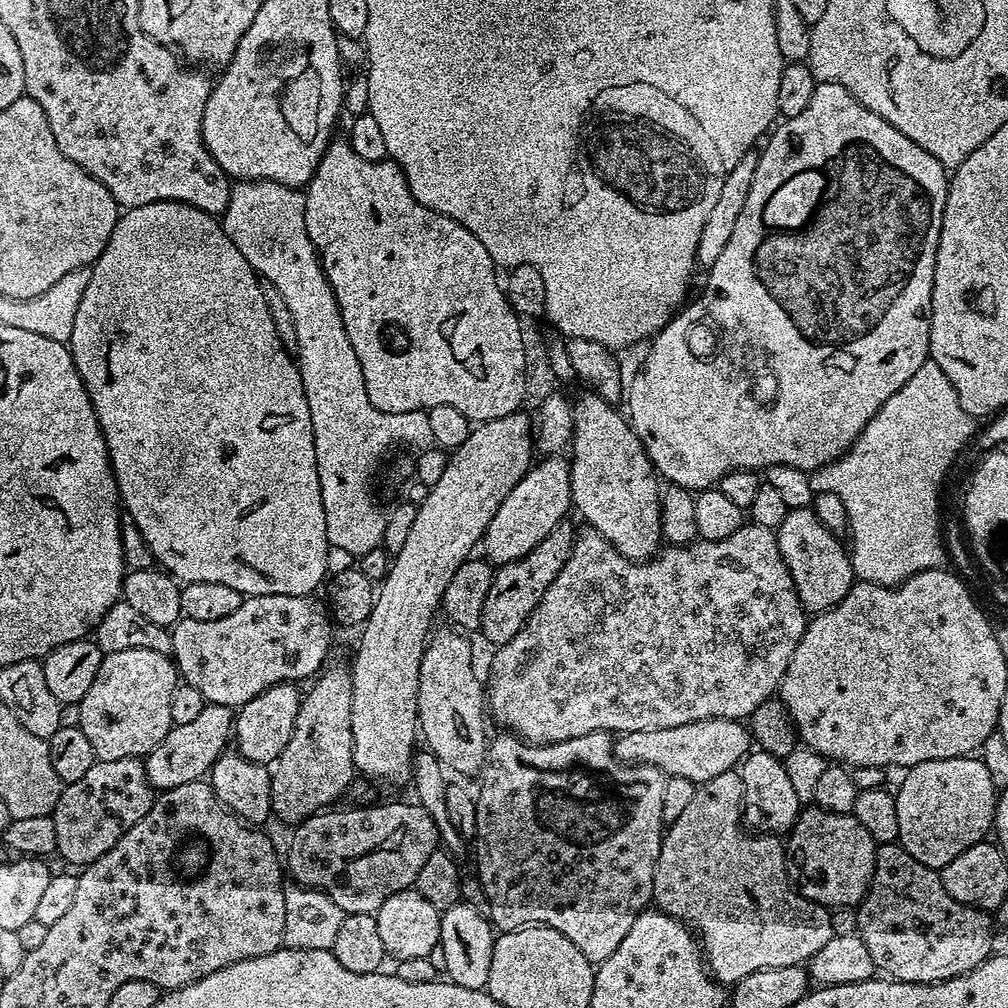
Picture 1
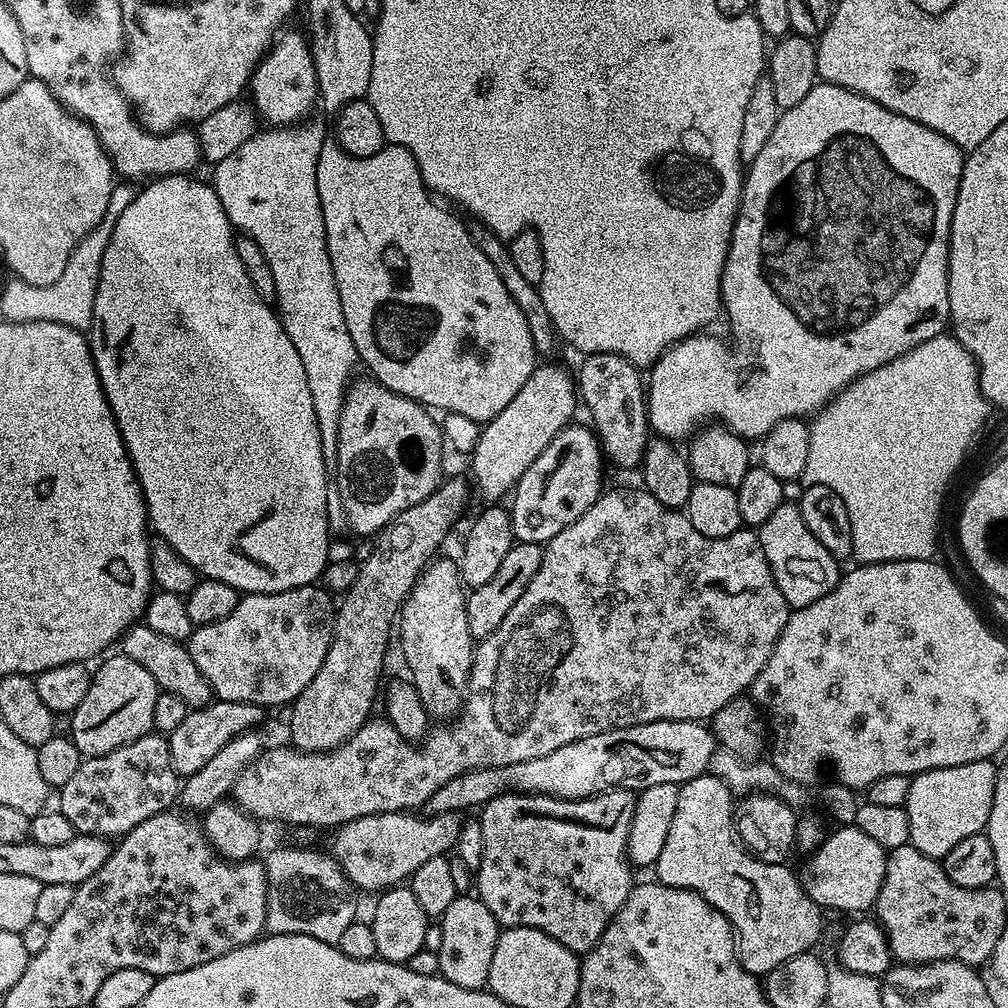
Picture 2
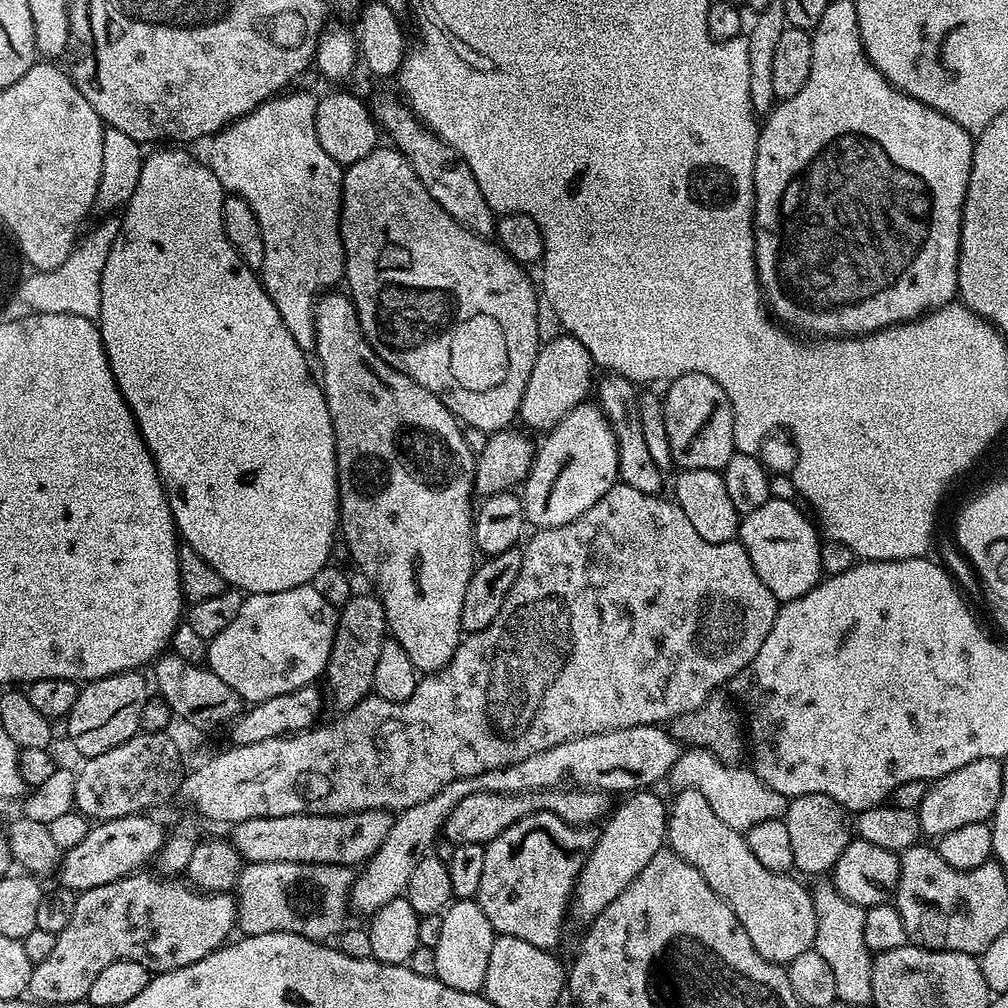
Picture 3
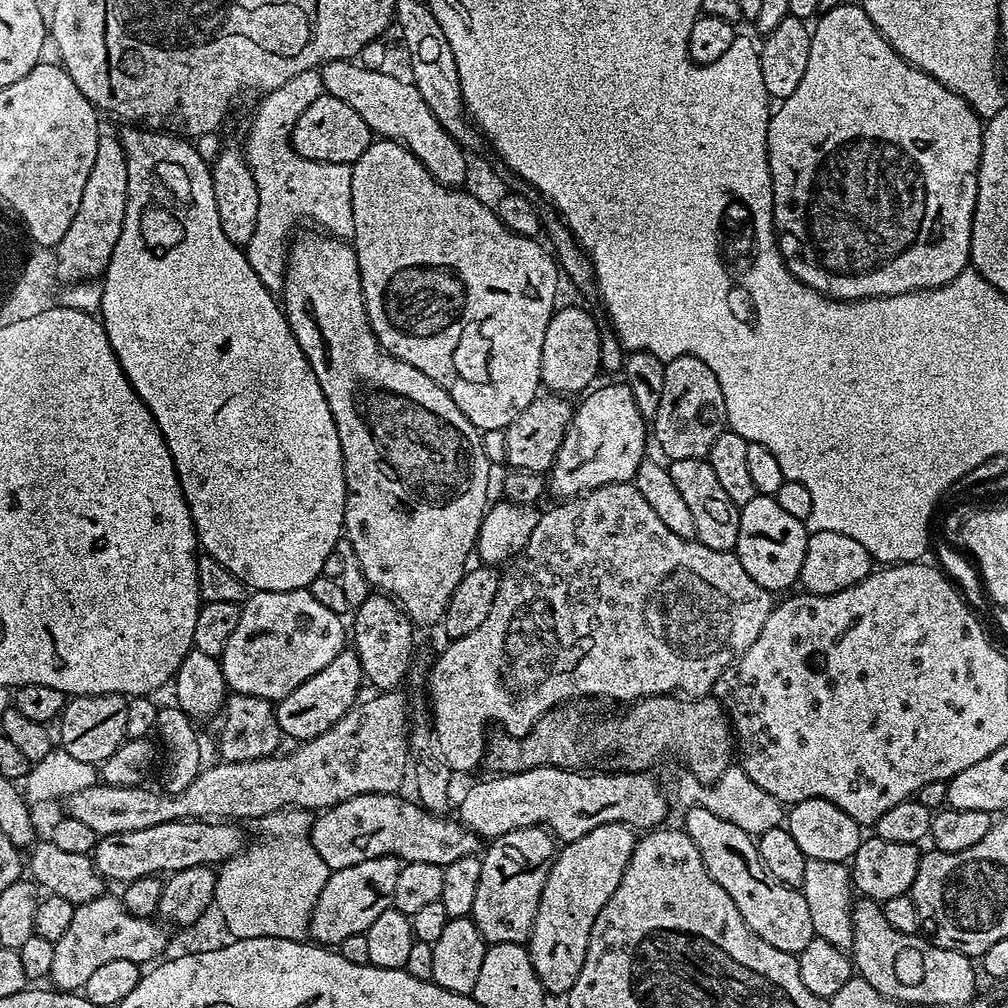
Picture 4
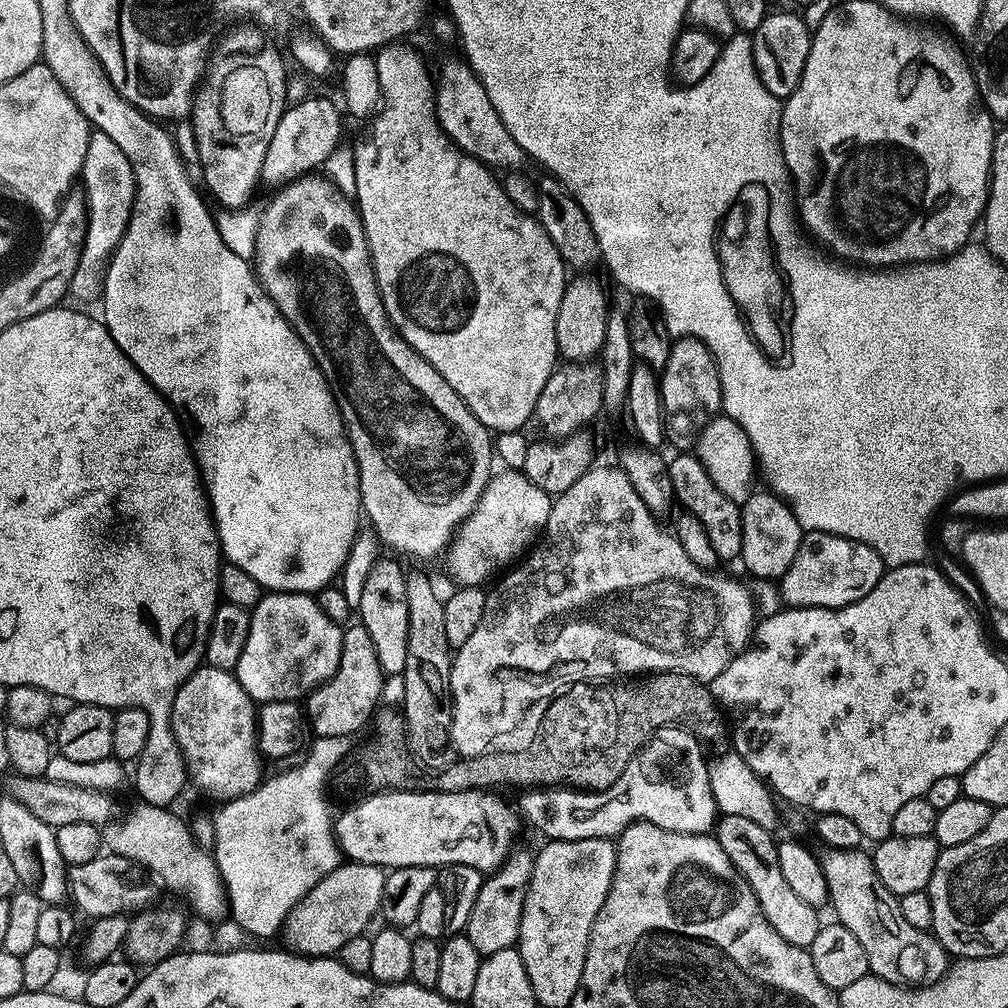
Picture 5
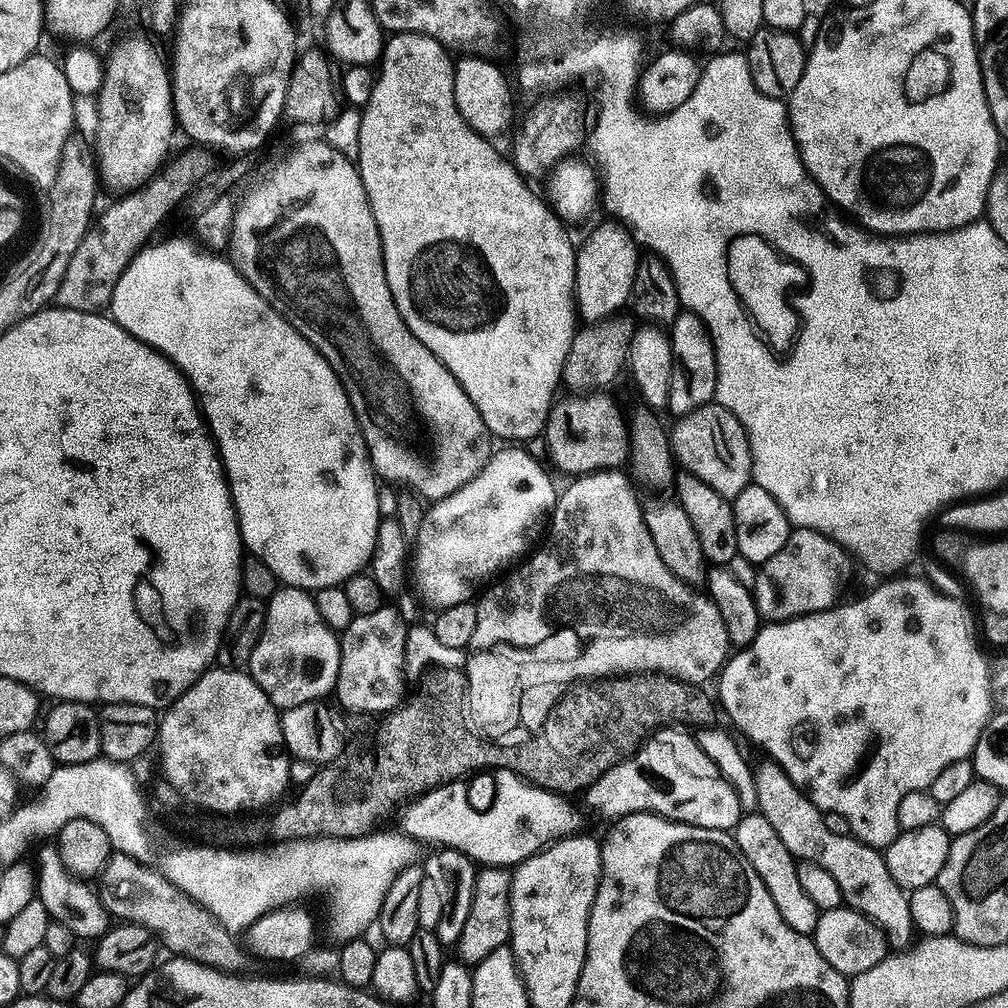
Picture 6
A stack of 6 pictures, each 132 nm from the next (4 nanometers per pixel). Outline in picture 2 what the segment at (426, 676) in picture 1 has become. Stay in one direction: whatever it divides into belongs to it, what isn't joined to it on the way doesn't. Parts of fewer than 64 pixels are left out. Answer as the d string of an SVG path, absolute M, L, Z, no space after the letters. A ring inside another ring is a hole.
M433 559L420 573L416 585L408 594L408 599L404 601L398 617L398 640L400 636L400 648L404 651L405 662L408 663L407 675L410 677L410 683L416 687L418 698L422 698L429 717L452 718L464 707L464 697L468 695L468 675L472 673L474 638L470 634L466 618L468 601L464 583L460 581L457 561L440 559Z

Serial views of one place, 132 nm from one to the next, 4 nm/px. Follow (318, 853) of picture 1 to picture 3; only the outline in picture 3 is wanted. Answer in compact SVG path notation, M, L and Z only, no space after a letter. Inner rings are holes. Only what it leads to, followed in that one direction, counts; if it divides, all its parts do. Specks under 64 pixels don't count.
M561 786L558 788L543 788L541 792L520 792L516 796L514 794L490 794L489 792L479 792L478 794L470 794L470 798L462 798L462 802L458 802L458 806L454 806L454 810L450 810L450 814L444 820L442 836L454 845L458 844L489 844L494 838L498 838L498 834L502 834L502 830L506 830L510 826L514 826L514 822L518 822L522 818L526 818L532 812L553 812L558 814L558 818L562 818L567 824L575 824L577 826L592 826L597 822L603 821L609 815L610 804L608 808L609 793L591 788L581 788L579 786Z

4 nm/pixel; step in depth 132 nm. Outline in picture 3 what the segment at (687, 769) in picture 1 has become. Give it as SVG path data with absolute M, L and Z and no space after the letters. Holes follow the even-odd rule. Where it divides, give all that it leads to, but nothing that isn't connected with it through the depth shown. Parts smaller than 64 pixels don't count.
M647 724L575 736L566 742L558 742L558 746L550 746L550 750L538 750L538 754L530 754L530 758L522 758L522 762L514 762L498 770L486 770L486 774L458 778L442 786L442 790L426 798L426 802L418 802L418 806L407 808L393 819L392 829L388 831L380 849L355 873L351 907L355 911L357 908L360 912L371 914L386 906L386 902L405 895L414 866L418 866L418 862L422 862L422 858L433 851L450 810L454 810L462 798L470 798L470 794L489 792L516 796L520 792L558 788L565 782L609 794L631 794L656 786L652 784L659 780L663 781L670 769L680 761L681 755L682 745L672 737L667 727Z

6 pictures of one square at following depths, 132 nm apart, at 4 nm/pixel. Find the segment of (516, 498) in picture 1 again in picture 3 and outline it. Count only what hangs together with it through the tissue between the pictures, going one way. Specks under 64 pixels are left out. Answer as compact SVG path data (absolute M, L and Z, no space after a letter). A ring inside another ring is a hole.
M585 402L579 404L558 426L539 441L532 468L522 484L522 499L524 501L524 515L527 523L535 529L553 528L572 522L580 517L598 500L606 491L613 487L619 479L618 470L618 442L612 425L604 417L599 403Z

